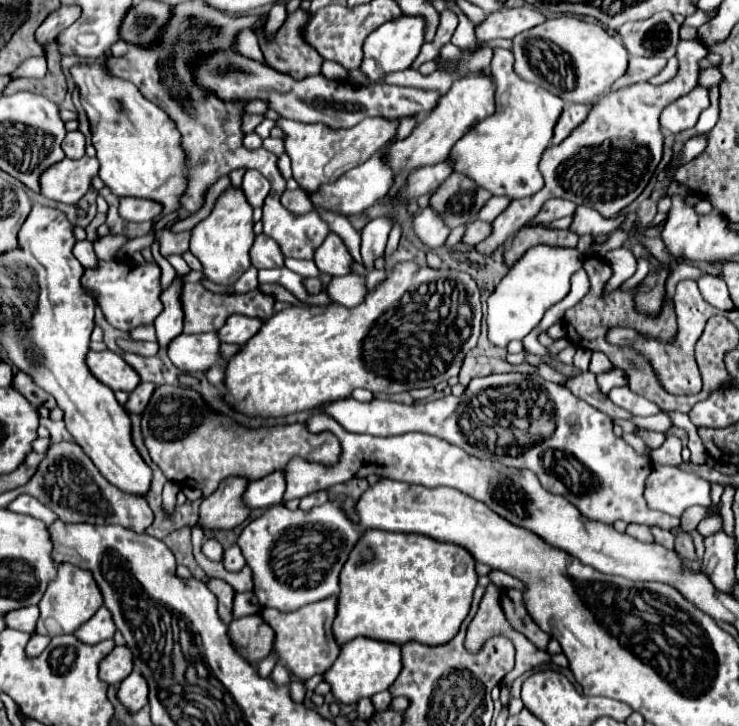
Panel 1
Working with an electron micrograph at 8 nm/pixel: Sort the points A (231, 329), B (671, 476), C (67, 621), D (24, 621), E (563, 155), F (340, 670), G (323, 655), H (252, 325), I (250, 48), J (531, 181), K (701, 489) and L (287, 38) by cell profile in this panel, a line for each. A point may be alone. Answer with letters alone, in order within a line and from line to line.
A H
B K
C
D
E
F
G
I
J
L

